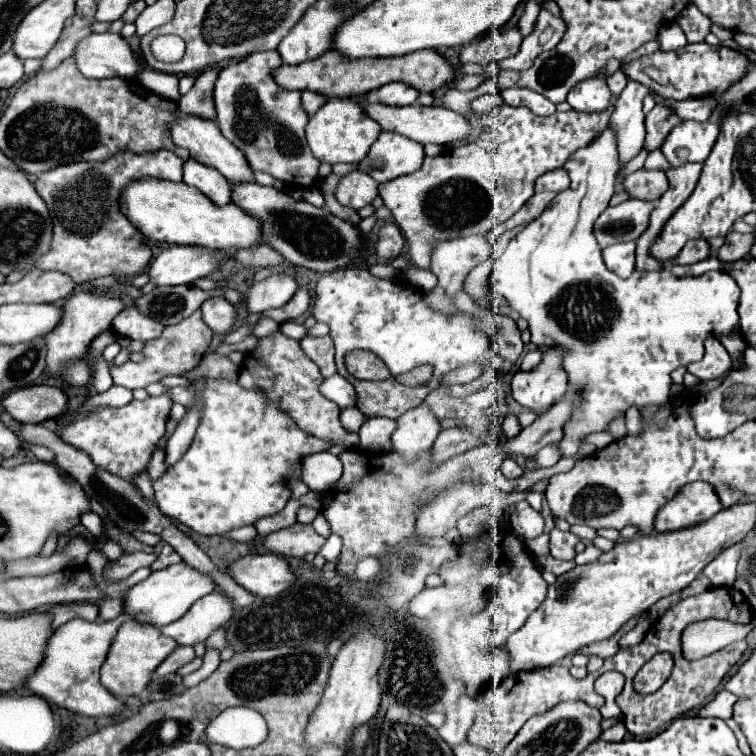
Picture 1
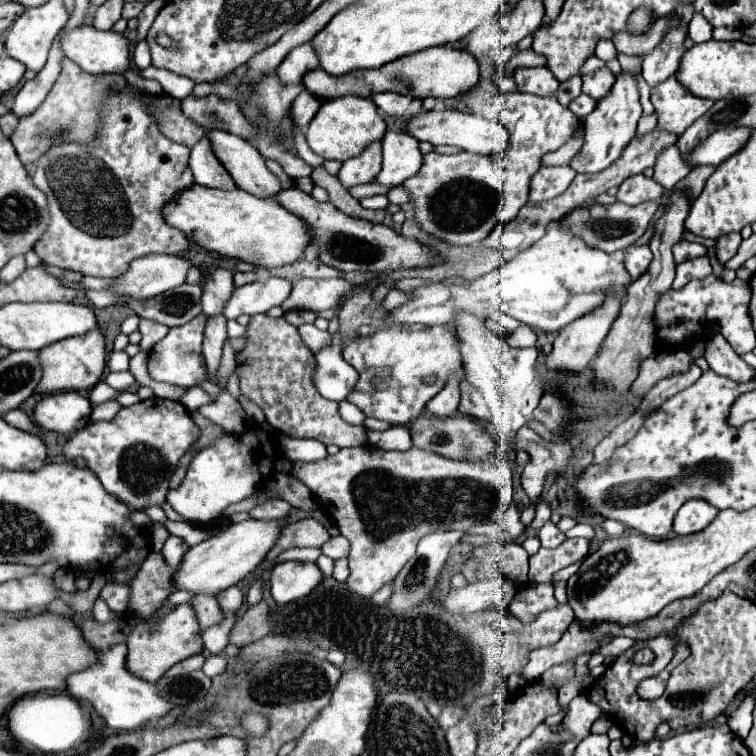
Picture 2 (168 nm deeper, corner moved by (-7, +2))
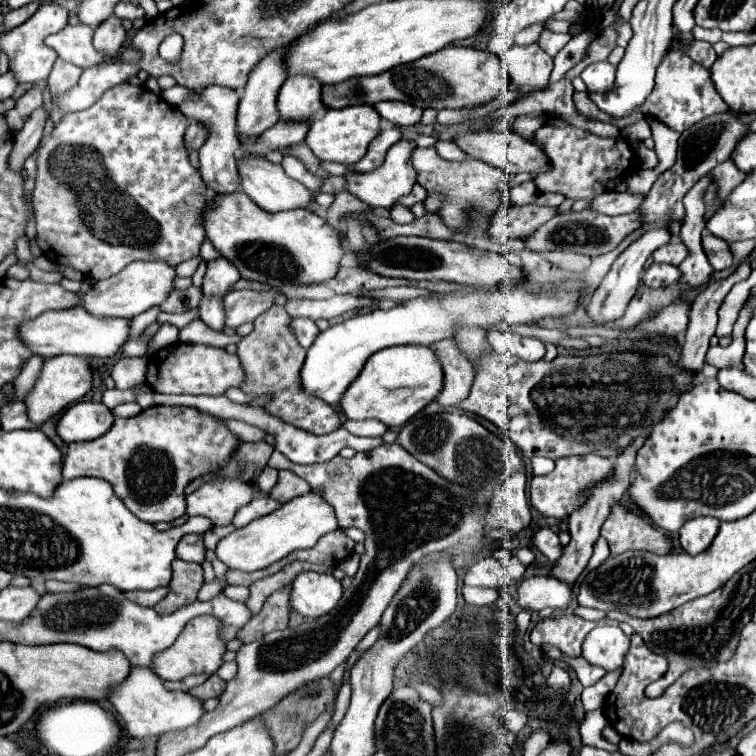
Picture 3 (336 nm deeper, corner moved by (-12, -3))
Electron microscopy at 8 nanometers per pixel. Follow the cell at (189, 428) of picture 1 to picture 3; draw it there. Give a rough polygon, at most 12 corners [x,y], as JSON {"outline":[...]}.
{"outline":[[202,299],[200,319],[214,331],[222,331],[222,299]]}

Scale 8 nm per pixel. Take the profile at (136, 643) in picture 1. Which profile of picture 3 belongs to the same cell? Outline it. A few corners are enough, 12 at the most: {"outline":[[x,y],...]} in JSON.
{"outline":[[216,617],[190,619],[152,659],[160,679],[216,673],[226,651]]}

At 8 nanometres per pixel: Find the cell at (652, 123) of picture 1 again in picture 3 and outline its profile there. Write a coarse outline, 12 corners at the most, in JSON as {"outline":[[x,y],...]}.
{"outline":[[558,207],[500,209],[490,237],[524,241],[536,227],[560,215]]}

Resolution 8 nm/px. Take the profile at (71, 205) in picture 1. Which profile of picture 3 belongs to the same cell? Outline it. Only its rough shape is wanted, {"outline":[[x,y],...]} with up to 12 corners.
{"outline":[[120,83],[42,141],[36,243],[94,277],[198,257],[188,121]]}

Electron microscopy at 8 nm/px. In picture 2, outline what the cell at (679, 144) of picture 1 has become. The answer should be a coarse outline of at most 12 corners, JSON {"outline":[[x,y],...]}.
{"outline":[[747,128],[717,130],[695,148],[691,164],[719,166],[751,138]]}

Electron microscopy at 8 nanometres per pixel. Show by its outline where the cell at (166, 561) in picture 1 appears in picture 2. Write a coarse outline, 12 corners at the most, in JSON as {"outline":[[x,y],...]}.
{"outline":[[169,536],[161,552],[175,568],[189,550],[181,538]]}

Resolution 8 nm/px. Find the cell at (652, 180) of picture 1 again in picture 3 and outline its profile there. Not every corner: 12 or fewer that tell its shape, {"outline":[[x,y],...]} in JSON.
{"outline":[[606,191],[592,209],[606,215],[636,211],[644,201],[638,193]]}

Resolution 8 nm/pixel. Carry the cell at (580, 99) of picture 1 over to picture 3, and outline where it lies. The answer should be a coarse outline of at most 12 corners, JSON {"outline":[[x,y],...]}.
{"outline":[[608,61],[588,65],[580,77],[588,93],[612,89],[616,67]]}

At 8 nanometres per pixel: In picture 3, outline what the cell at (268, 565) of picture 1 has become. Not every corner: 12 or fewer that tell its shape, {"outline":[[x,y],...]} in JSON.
{"outline":[[300,573],[290,607],[320,617],[336,607],[342,585],[332,575]]}

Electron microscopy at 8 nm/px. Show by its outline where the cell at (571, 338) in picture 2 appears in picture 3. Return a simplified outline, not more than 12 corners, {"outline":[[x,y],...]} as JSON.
{"outline":[[648,229],[612,265],[586,307],[598,323],[620,319],[648,257],[670,241]]}

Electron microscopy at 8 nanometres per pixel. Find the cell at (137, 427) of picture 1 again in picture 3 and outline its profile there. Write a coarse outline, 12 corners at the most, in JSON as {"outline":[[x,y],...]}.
{"outline":[[154,405],[70,443],[64,479],[100,477],[142,521],[240,439],[194,407]]}

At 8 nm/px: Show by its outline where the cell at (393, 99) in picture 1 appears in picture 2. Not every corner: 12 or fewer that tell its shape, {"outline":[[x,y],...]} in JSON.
{"outline":[[395,92],[373,94],[371,100],[395,118],[421,112],[419,98]]}

